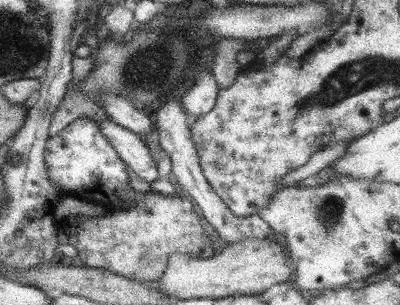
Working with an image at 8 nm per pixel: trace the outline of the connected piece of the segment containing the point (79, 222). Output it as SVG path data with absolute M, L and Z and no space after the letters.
M146 193L143 199L128 208L122 206L107 210L103 217L89 217L88 215L72 215L61 220L59 226L68 237L68 244L76 249L78 258L88 268L111 270L122 277L137 281L153 282L160 280L167 267L168 257L172 253L188 255L194 258L205 259L214 256L210 238L204 234L200 225L200 218L196 215L196 206L190 198L185 196L162 196Z

